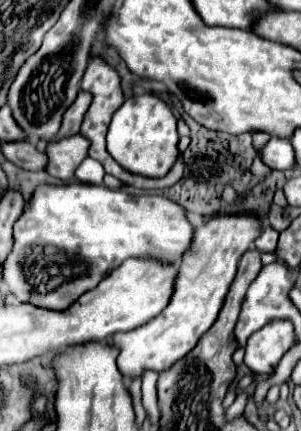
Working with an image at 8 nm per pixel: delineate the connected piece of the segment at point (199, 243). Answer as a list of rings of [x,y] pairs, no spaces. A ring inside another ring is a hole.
[[[215,216],[197,228],[189,252],[183,256],[175,276],[175,290],[167,308],[147,324],[131,332],[113,334],[107,344],[113,344],[119,350],[119,370],[129,386],[131,380],[141,378],[145,370],[163,372],[171,368],[177,360],[187,356],[199,338],[211,328],[217,320],[225,294],[235,278],[241,256],[251,248],[253,240],[259,236],[261,222],[255,216]]]

